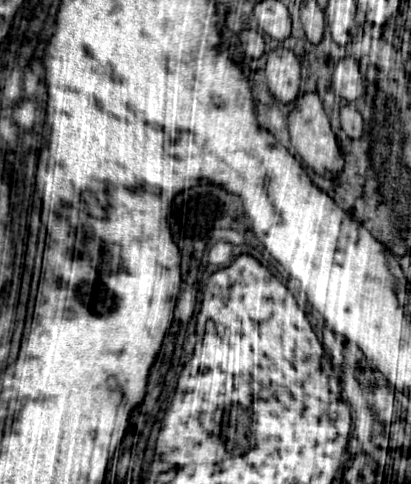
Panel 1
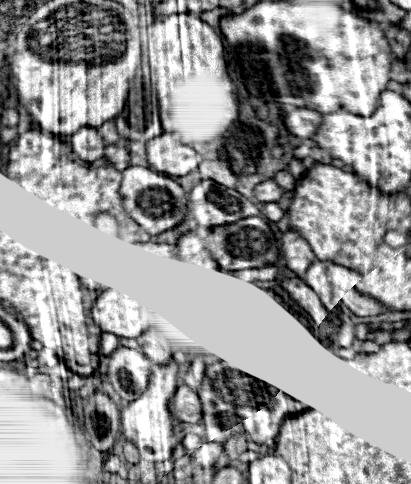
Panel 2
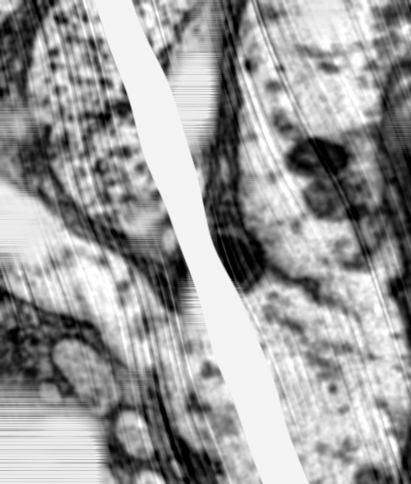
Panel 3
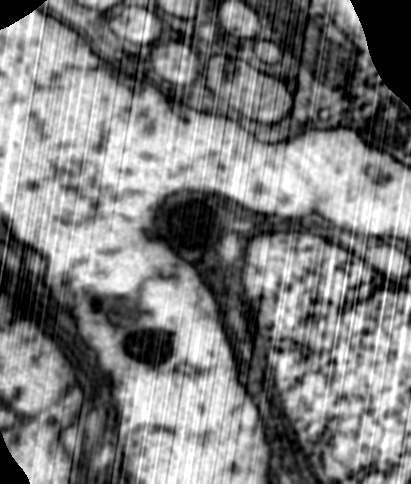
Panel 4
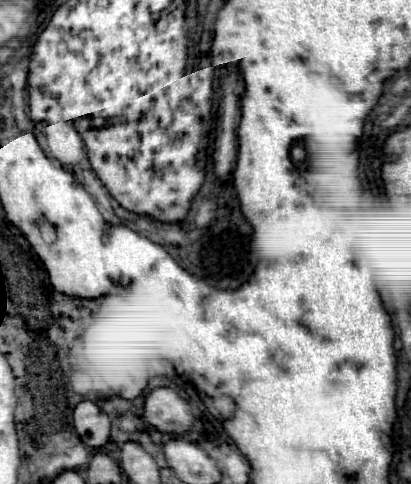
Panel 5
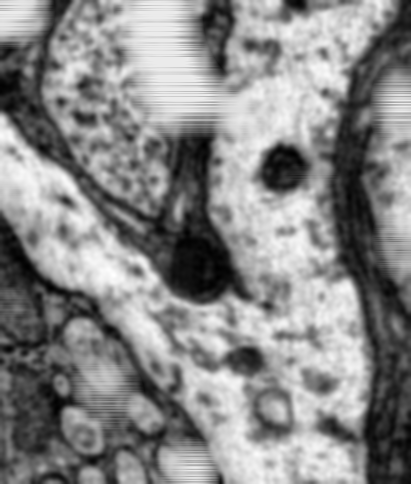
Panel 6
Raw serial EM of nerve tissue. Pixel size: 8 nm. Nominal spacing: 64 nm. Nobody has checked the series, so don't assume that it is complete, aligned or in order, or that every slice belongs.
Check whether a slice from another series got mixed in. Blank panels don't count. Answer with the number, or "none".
2

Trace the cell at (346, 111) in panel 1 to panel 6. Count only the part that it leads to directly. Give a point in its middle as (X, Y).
(62, 385)

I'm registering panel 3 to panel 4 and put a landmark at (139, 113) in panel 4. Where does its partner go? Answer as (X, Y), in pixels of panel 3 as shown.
(195, 411)

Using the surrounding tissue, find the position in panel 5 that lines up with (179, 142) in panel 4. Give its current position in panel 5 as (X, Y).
(203, 339)

